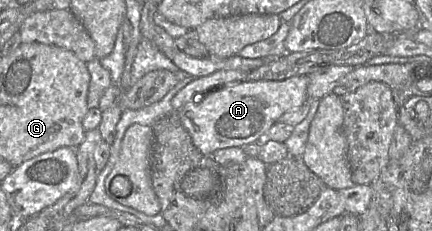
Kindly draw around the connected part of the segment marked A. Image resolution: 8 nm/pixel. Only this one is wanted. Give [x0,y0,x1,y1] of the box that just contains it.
[178,75,308,156]

